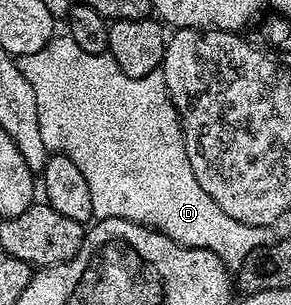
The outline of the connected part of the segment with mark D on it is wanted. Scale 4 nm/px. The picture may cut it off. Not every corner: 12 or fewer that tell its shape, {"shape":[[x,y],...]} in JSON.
{"shape":[[52,38],[18,64],[51,154],[124,218],[238,268],[272,227],[197,184],[162,69]]}

